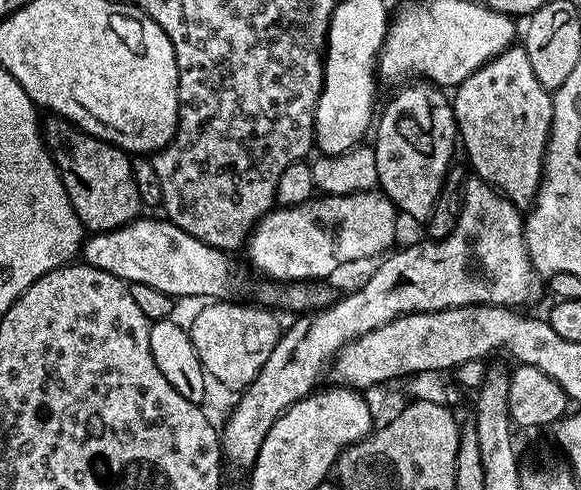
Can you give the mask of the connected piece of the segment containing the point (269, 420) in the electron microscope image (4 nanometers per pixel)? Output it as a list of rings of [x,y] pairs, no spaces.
[[[471,175],[463,183],[463,206],[459,212],[453,231],[443,241],[422,239],[408,249],[396,248],[382,258],[383,261],[367,277],[367,282],[360,289],[347,293],[343,298],[334,300],[330,305],[320,308],[310,321],[310,316],[299,315],[294,318],[291,326],[284,328],[279,334],[279,341],[269,351],[265,363],[251,380],[250,385],[242,390],[236,400],[231,416],[221,429],[223,459],[228,466],[235,469],[250,470],[261,451],[261,443],[265,443],[265,435],[269,435],[269,427],[277,423],[279,416],[293,403],[308,396],[316,388],[319,376],[328,372],[344,345],[358,341],[359,337],[369,335],[377,327],[385,327],[398,317],[407,313],[432,313],[446,309],[464,309],[467,305],[505,305],[523,307],[539,297],[541,278],[531,265],[530,253],[523,238],[525,217],[520,206],[515,205],[499,190],[485,183],[477,176]]]

